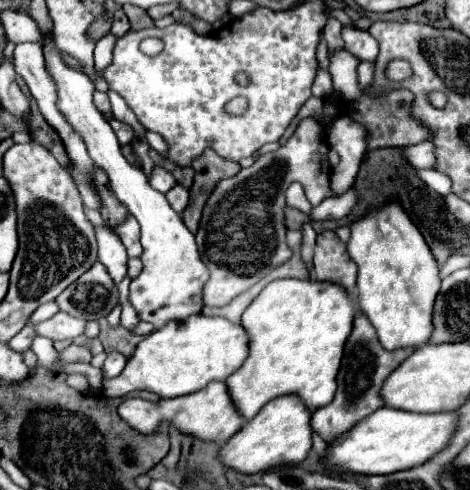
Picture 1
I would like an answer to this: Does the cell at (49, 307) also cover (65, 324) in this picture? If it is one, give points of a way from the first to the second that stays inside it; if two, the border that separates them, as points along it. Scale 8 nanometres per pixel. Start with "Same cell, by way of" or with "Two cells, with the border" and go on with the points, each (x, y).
Two cells, with the border (35, 325), (45, 322), (46, 320), (49, 320), (52, 316), (54, 316), (54, 314), (57, 314), (60, 311)

